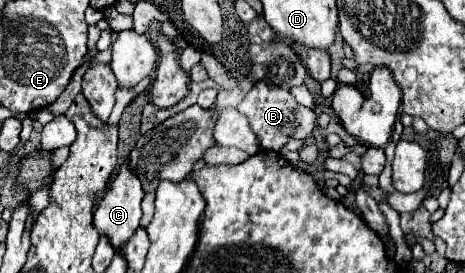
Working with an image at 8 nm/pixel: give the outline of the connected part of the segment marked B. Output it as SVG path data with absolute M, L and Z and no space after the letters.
M263 81L253 85L253 89L247 93L247 97L239 103L237 109L239 109L239 113L243 113L249 119L249 125L251 125L253 133L257 135L259 145L269 151L279 151L289 139L305 141L317 125L317 115L313 109L299 105L287 89L269 87Z

